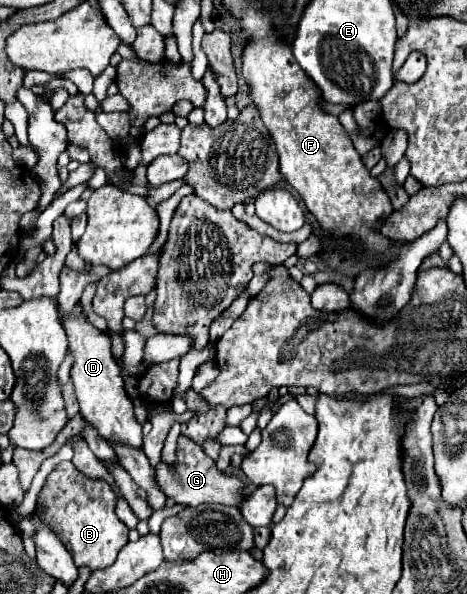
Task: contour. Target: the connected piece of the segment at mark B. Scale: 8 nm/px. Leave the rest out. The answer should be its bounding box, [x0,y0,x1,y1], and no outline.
[37,462,129,570]

